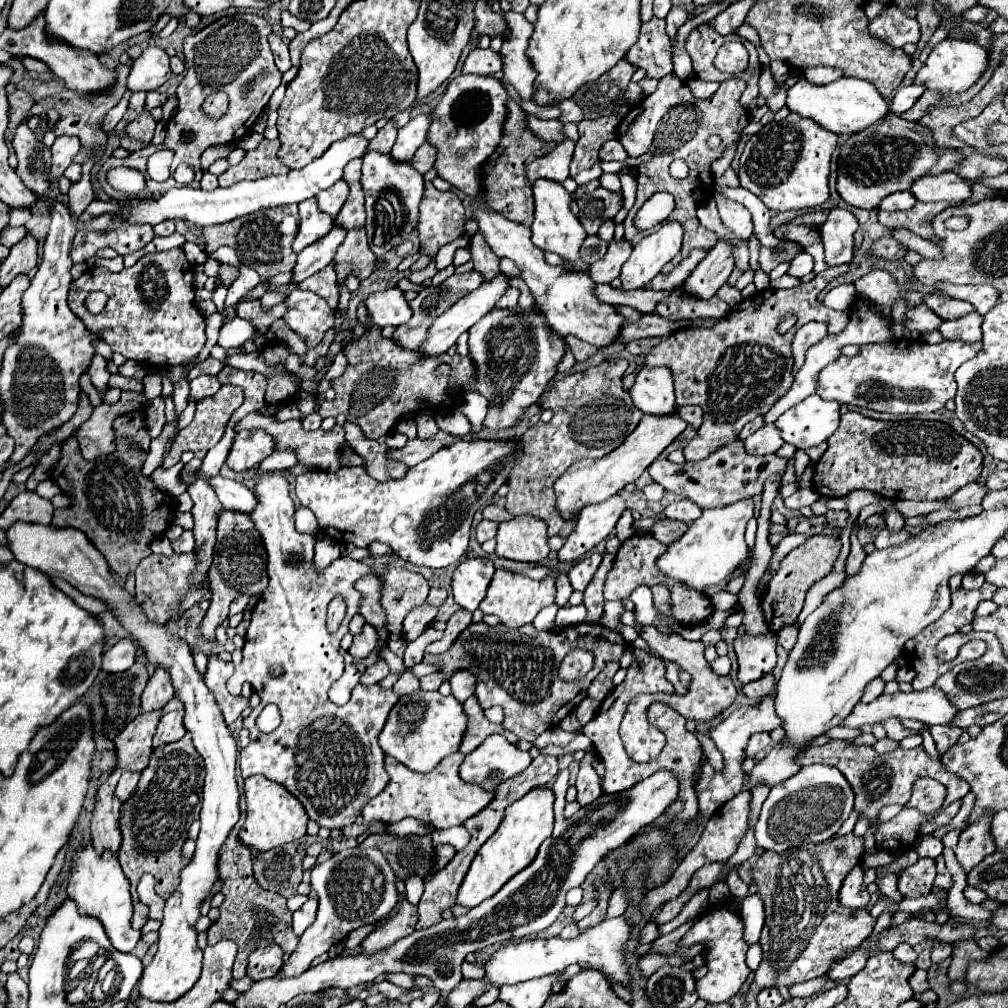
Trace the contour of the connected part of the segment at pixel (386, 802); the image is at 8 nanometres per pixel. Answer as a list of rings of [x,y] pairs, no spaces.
[[[457,751],[451,756],[445,756],[435,770],[427,774],[419,774],[399,764],[395,758],[385,756],[385,770],[389,774],[389,784],[385,786],[381,794],[377,794],[373,800],[365,804],[363,824],[369,824],[373,820],[383,820],[389,824],[389,822],[399,822],[403,818],[417,818],[419,822],[431,824],[437,830],[461,826],[463,820],[483,810],[491,802],[491,796],[493,796],[493,792],[467,784],[459,778],[459,767],[463,760],[464,755]]]

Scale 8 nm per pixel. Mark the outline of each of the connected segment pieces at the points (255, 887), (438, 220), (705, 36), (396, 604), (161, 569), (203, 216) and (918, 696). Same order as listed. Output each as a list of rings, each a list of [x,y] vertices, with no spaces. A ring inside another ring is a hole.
[[[246,811],[241,812],[239,821],[235,828],[231,830],[231,836],[227,838],[227,844],[223,846],[223,852],[219,856],[219,876],[223,880],[221,894],[225,896],[225,902],[221,904],[221,916],[213,926],[207,930],[209,934],[209,944],[217,944],[219,940],[233,940],[237,944],[237,958],[233,966],[235,978],[245,976],[245,966],[247,966],[247,952],[259,944],[265,942],[275,942],[279,944],[285,952],[293,952],[297,946],[297,936],[293,934],[291,928],[291,910],[287,908],[287,900],[275,892],[263,890],[259,882],[253,876],[251,870],[251,850],[239,840],[239,830],[243,828],[246,819]]]
[[[425,182],[421,218],[417,226],[425,254],[433,256],[443,244],[459,238],[463,232],[463,222],[465,208],[461,198],[453,190],[441,192],[431,182]]]
[[[699,26],[689,34],[687,52],[693,58],[693,68],[695,68],[697,78],[715,80],[715,82],[729,80],[727,74],[719,72],[713,66],[717,50],[721,48],[721,44],[725,44],[725,40],[737,40],[737,38],[735,36],[721,36],[721,34],[713,32],[713,28],[709,28],[709,26]]]
[[[389,568],[383,576],[383,608],[387,608],[387,622],[391,634],[401,634],[405,616],[421,606],[431,590],[427,578],[407,568]]]
[[[191,550],[185,554],[173,554],[169,558],[151,554],[139,564],[139,568],[135,570],[135,578],[137,578],[135,602],[151,622],[155,622],[155,624],[171,622],[177,614],[187,612],[193,604],[197,604],[209,592],[209,586],[211,586],[209,574],[205,574],[205,578],[199,586],[193,584],[193,572],[195,572],[197,564],[199,564],[197,550]]]
[[[349,134],[343,140],[333,142],[323,156],[319,156],[317,160],[307,164],[305,168],[291,170],[285,176],[269,176],[269,178],[255,180],[255,182],[243,180],[243,182],[237,182],[237,184],[233,184],[229,188],[217,188],[213,192],[203,192],[201,189],[189,188],[189,186],[173,188],[173,190],[169,190],[167,194],[163,194],[157,200],[149,200],[149,202],[141,200],[141,202],[137,202],[133,206],[129,204],[129,206],[117,210],[115,214],[127,218],[131,224],[145,222],[145,224],[155,226],[155,224],[159,224],[165,218],[173,218],[173,220],[175,218],[183,218],[189,224],[203,228],[203,226],[209,226],[209,224],[221,224],[221,222],[235,220],[239,216],[257,212],[259,208],[275,208],[275,206],[283,206],[283,204],[299,204],[299,202],[303,202],[307,198],[317,196],[321,190],[333,186],[337,180],[341,180],[343,168],[351,160],[363,158],[365,152],[367,152],[367,146],[369,146],[369,140],[363,134]]]
[[[925,688],[921,692],[895,692],[895,694],[881,694],[877,700],[865,704],[865,702],[859,702],[855,704],[853,712],[841,722],[841,726],[847,726],[847,728],[861,728],[863,724],[877,724],[877,722],[883,722],[887,718],[915,718],[915,720],[921,720],[925,722],[927,726],[933,726],[933,724],[949,724],[949,720],[955,716],[957,708],[949,704],[947,696],[939,690],[939,688]]]

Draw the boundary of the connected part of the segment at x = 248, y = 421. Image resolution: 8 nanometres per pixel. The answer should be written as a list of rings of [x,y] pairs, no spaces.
[[[257,412],[247,414],[239,424],[237,430],[241,428],[261,428],[265,432],[271,432],[273,440],[275,440],[275,452],[283,452],[283,450],[293,450],[297,464],[301,466],[311,466],[315,470],[325,470],[325,472],[337,472],[341,468],[341,454],[343,454],[343,444],[345,444],[345,430],[343,426],[335,424],[331,430],[313,430],[307,432],[301,426],[301,420],[287,420],[287,422],[279,422],[271,416],[261,416]]]

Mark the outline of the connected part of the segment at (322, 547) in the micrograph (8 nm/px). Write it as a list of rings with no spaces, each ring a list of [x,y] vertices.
[[[319,534],[317,536],[317,544],[315,544],[315,558],[313,558],[315,568],[325,570],[339,556],[341,556],[341,546],[335,540],[331,540],[331,536],[327,538],[327,536]]]

